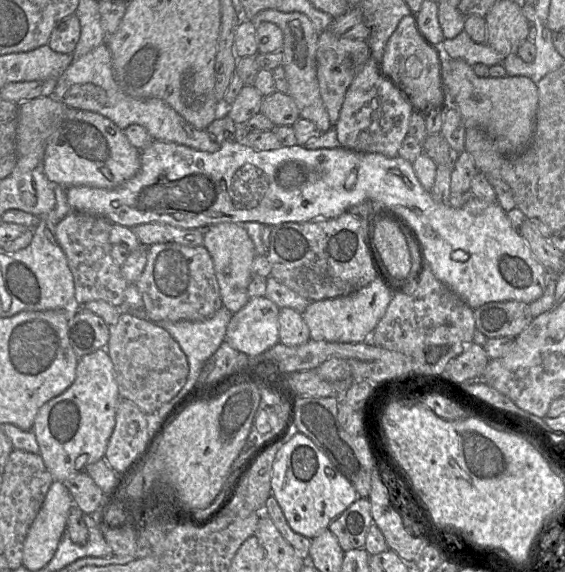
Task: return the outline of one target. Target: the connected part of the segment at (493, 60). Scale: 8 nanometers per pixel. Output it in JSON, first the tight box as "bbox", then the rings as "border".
{"bbox":[439,30,505,67],"border":[[[465,30],[453,39],[444,39],[439,48],[444,57],[463,60],[471,67],[475,64],[484,64],[488,67],[502,64],[505,58],[486,42],[474,42]]]}

